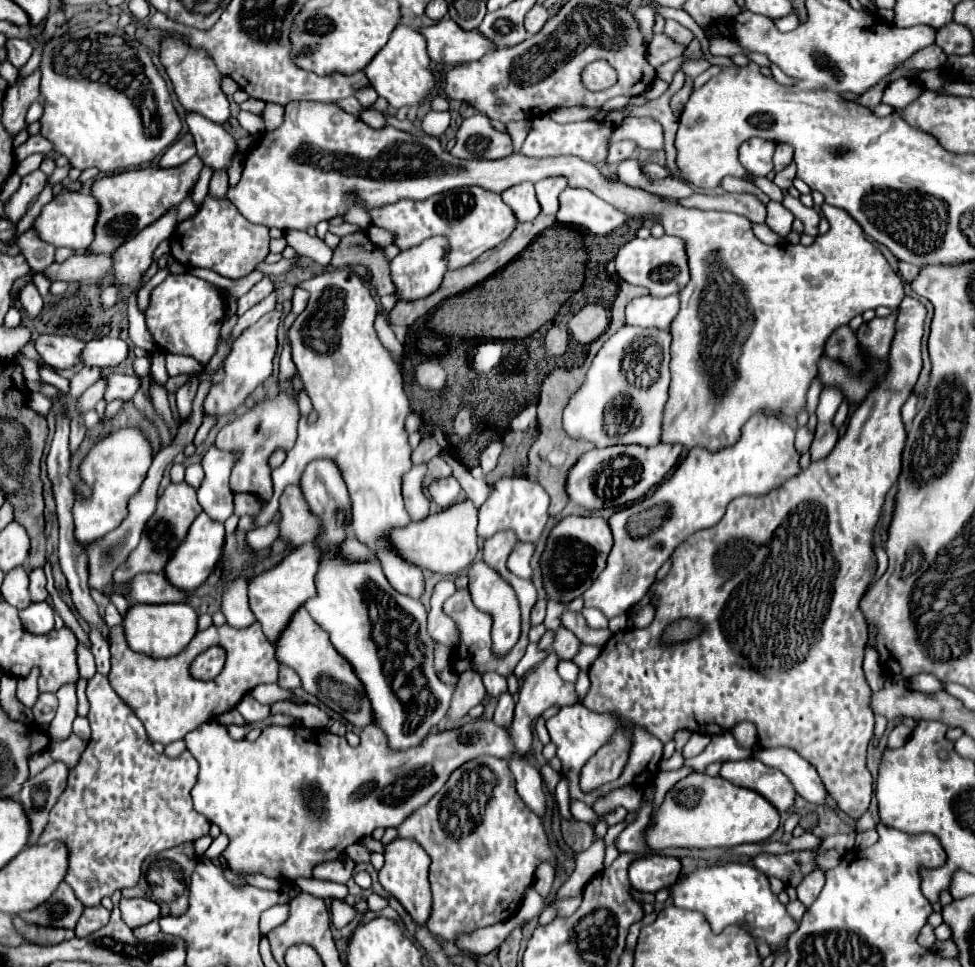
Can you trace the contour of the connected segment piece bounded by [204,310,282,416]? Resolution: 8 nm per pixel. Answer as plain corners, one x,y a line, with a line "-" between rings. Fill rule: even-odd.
278,310
268,312
254,326
250,326
250,330
242,332
242,336
234,342
232,352
224,360
224,378
222,378
222,382
214,384
210,388
210,394
204,400
204,414
224,416
224,414
234,412
272,374
274,354
276,354
276,348
278,348
276,332
278,332
280,316
282,316
282,312
278,312

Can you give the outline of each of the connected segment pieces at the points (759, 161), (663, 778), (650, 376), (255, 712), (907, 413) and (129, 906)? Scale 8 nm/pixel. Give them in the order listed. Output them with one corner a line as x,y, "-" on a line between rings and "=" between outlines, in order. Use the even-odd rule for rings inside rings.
750,138
740,146
742,166
756,176
766,176
772,170
772,154
776,150
774,142
762,138
=
680,768
680,770
674,770
674,772
660,772
658,778
656,778
656,792
653,800
654,807
657,808
664,801
666,790
670,790
678,782
678,776
688,776
690,772
692,772
690,768
=
620,328
596,354
586,382
564,408
564,430
572,438
584,438
600,446
662,442
662,414
670,386
670,332
658,328
-
624,368
624,372
622,372
-
642,396
642,402
640,402
=
246,694
246,698
240,700
236,710
244,716
246,722
260,722
270,714
270,704
260,704
250,694
=
912,394
912,396
906,400
906,404
904,404
904,406
901,408
901,416
903,422
910,422
910,420
914,418
914,414
918,412
916,404
918,404
918,398
=
122,898
118,908
120,908
120,914
122,914
122,920
130,928
138,928
138,926
158,918
158,914
160,914
158,904
148,900
148,898
130,898
130,900

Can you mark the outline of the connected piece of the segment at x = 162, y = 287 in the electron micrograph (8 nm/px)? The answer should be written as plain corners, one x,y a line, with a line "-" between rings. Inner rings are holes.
192,274
166,276
166,280
152,290
150,308
146,310
146,326
152,332
156,344
164,352
186,354
196,358
200,364
206,364
216,352
224,318
224,296
220,296
212,284

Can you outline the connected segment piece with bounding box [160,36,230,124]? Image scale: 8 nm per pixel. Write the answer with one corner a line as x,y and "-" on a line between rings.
168,36
162,40
162,52
160,52
160,60
166,66
166,72
174,84
174,92
180,100
180,104
188,110
188,112
198,112
204,118
216,122
216,124
224,124
230,120
230,108
228,108
228,98
224,96
224,92
220,90
220,72
216,70
214,62
206,56
206,52
202,50
194,50
188,44
184,44
180,38
176,36

